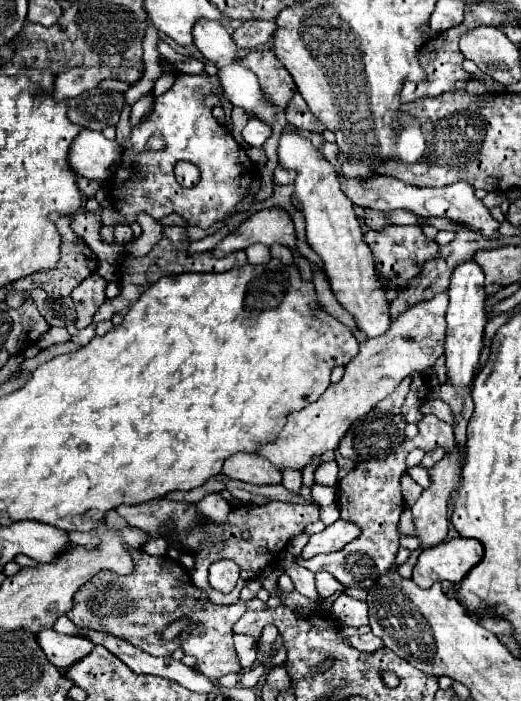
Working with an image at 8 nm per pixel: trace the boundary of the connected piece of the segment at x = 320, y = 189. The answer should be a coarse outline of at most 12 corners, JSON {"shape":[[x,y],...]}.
{"shape":[[283,131],[307,241],[367,337],[389,329],[353,203],[309,139]]}

